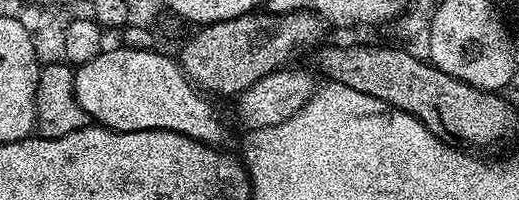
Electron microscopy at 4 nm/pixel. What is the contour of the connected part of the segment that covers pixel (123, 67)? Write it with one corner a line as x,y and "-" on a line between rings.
108,47
101,54
97,54
93,62
78,65
75,68
75,97
77,102
81,102
81,110
85,110
87,117
96,125
111,128
115,132
169,130
200,140
202,144
222,145
223,124
219,121
214,106
210,104
212,101
196,89
172,57
170,60
165,53
159,51

